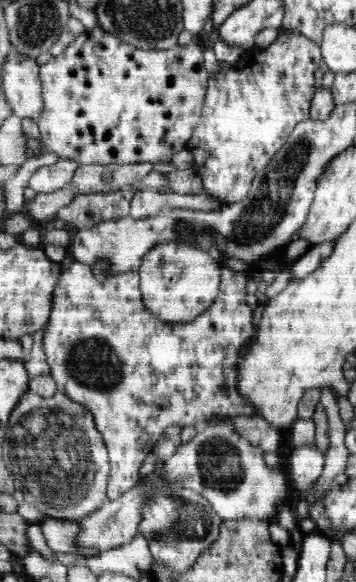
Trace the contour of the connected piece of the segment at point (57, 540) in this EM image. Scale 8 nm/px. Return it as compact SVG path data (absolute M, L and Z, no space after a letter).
M44 517L39 525L47 545L53 553L76 554L77 556L95 556L100 550L85 547L75 547L74 537L77 536L77 521L61 520Z

